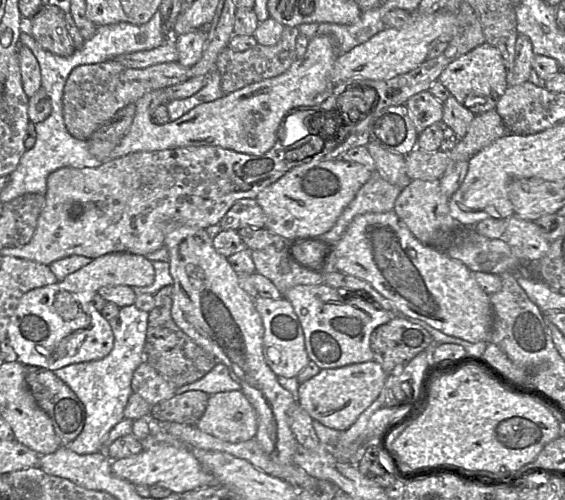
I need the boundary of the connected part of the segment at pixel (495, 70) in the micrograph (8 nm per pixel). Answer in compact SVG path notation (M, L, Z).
M484 43L448 64L438 78L456 100L475 115L494 110L508 88L507 68L494 46Z

